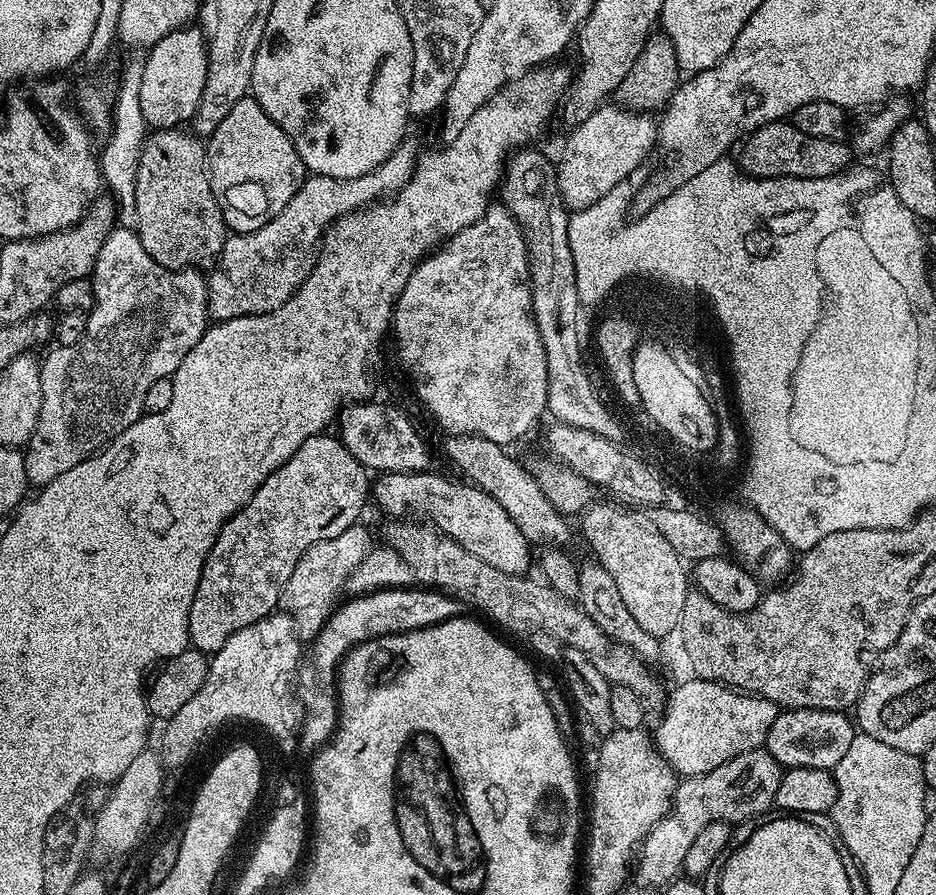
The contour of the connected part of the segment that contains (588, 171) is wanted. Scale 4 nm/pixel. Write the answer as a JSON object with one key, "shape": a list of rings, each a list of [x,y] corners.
{"shape":[[[605,102],[586,122],[575,125],[568,136],[564,157],[556,164],[556,182],[560,197],[569,209],[579,210],[598,202],[614,186],[625,183],[628,175],[657,145],[658,124],[647,112],[630,112],[612,102]]]}

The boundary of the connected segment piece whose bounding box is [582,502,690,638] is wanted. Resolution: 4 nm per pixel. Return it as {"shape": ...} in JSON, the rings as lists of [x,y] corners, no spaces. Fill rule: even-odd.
{"shape":[[[593,503],[583,513],[584,536],[592,547],[595,559],[614,578],[626,610],[634,614],[634,620],[646,634],[665,638],[677,631],[686,606],[686,594],[690,590],[690,572],[685,561],[643,519],[623,512],[615,503]]]}

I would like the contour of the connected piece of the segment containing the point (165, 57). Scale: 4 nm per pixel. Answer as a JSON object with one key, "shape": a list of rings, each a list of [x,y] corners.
{"shape":[[[196,26],[179,28],[178,31],[166,34],[166,38],[151,45],[146,55],[148,57],[142,60],[140,85],[138,86],[138,102],[142,105],[142,118],[146,118],[149,129],[152,130],[180,128],[187,125],[198,110],[198,102],[202,102],[202,90],[206,86],[208,46],[203,31]]]}

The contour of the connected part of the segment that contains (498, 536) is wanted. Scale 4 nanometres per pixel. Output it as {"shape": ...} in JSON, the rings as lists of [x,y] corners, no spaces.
{"shape":[[[429,470],[427,472],[386,472],[377,475],[370,484],[370,496],[376,504],[385,512],[386,515],[392,516],[388,518],[423,518],[427,523],[431,524],[433,528],[436,528],[443,536],[450,537],[454,542],[458,542],[458,546],[462,546],[462,550],[466,550],[470,554],[474,554],[478,558],[482,558],[482,562],[490,562],[490,566],[494,566],[494,570],[502,570],[506,574],[511,576],[523,576],[529,570],[528,568],[528,548],[530,549],[530,541],[522,534],[522,530],[518,530],[518,526],[514,526],[514,518],[510,518],[510,514],[506,514],[506,510],[502,510],[502,506],[492,497],[490,494],[486,494],[481,488],[475,486],[467,486],[463,488],[460,484],[451,484],[444,476],[439,476],[435,470]]]}

